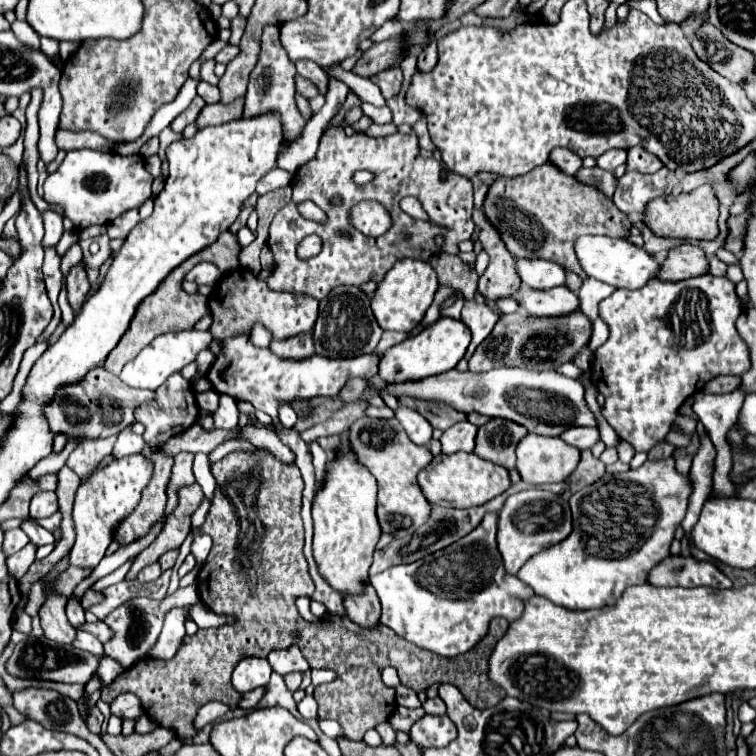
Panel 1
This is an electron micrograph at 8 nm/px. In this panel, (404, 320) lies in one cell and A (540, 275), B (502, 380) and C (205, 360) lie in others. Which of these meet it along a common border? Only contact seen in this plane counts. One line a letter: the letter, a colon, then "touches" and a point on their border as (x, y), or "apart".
A: apart
B: apart
C: apart

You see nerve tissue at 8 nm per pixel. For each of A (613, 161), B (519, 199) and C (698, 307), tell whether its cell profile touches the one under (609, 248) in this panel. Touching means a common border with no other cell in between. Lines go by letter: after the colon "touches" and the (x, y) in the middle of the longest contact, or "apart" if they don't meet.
A: apart
B: touches (590, 234)
C: touches (638, 287)

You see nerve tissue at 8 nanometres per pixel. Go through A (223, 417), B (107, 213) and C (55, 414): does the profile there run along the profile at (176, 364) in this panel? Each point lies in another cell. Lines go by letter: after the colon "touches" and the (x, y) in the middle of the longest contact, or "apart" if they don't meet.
A: apart
B: apart
C: touches (134, 387)

